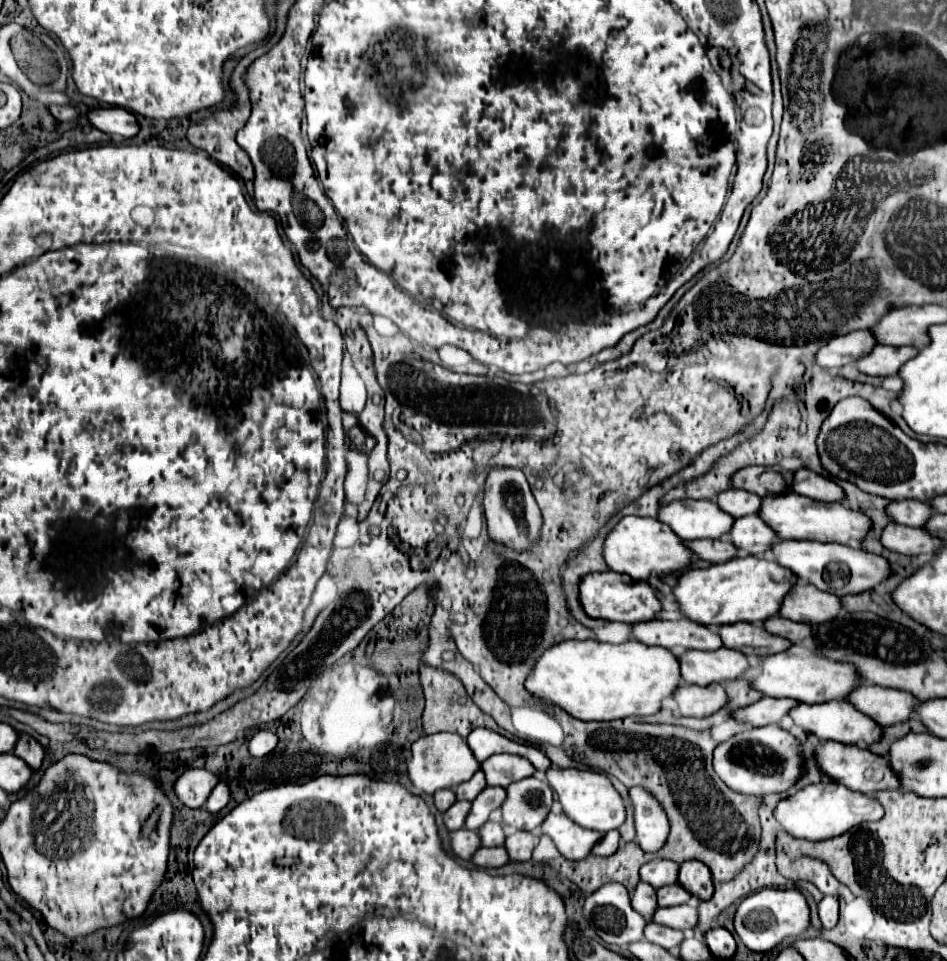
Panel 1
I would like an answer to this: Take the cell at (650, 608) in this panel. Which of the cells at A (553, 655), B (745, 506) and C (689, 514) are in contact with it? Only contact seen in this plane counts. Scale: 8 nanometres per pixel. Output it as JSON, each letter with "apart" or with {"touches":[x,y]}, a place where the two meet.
{"A":{"touches":[623,622]},"B":"apart","C":"apart"}

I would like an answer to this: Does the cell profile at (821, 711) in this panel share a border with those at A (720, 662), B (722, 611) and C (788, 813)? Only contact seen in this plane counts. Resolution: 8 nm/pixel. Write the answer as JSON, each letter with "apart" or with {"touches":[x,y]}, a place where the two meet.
{"A":"apart","B":"apart","C":"apart"}

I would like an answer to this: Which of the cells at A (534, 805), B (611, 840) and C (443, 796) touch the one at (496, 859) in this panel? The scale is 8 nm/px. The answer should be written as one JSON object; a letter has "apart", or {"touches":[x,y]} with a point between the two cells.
{"A":"apart","B":"apart","C":"apart"}

